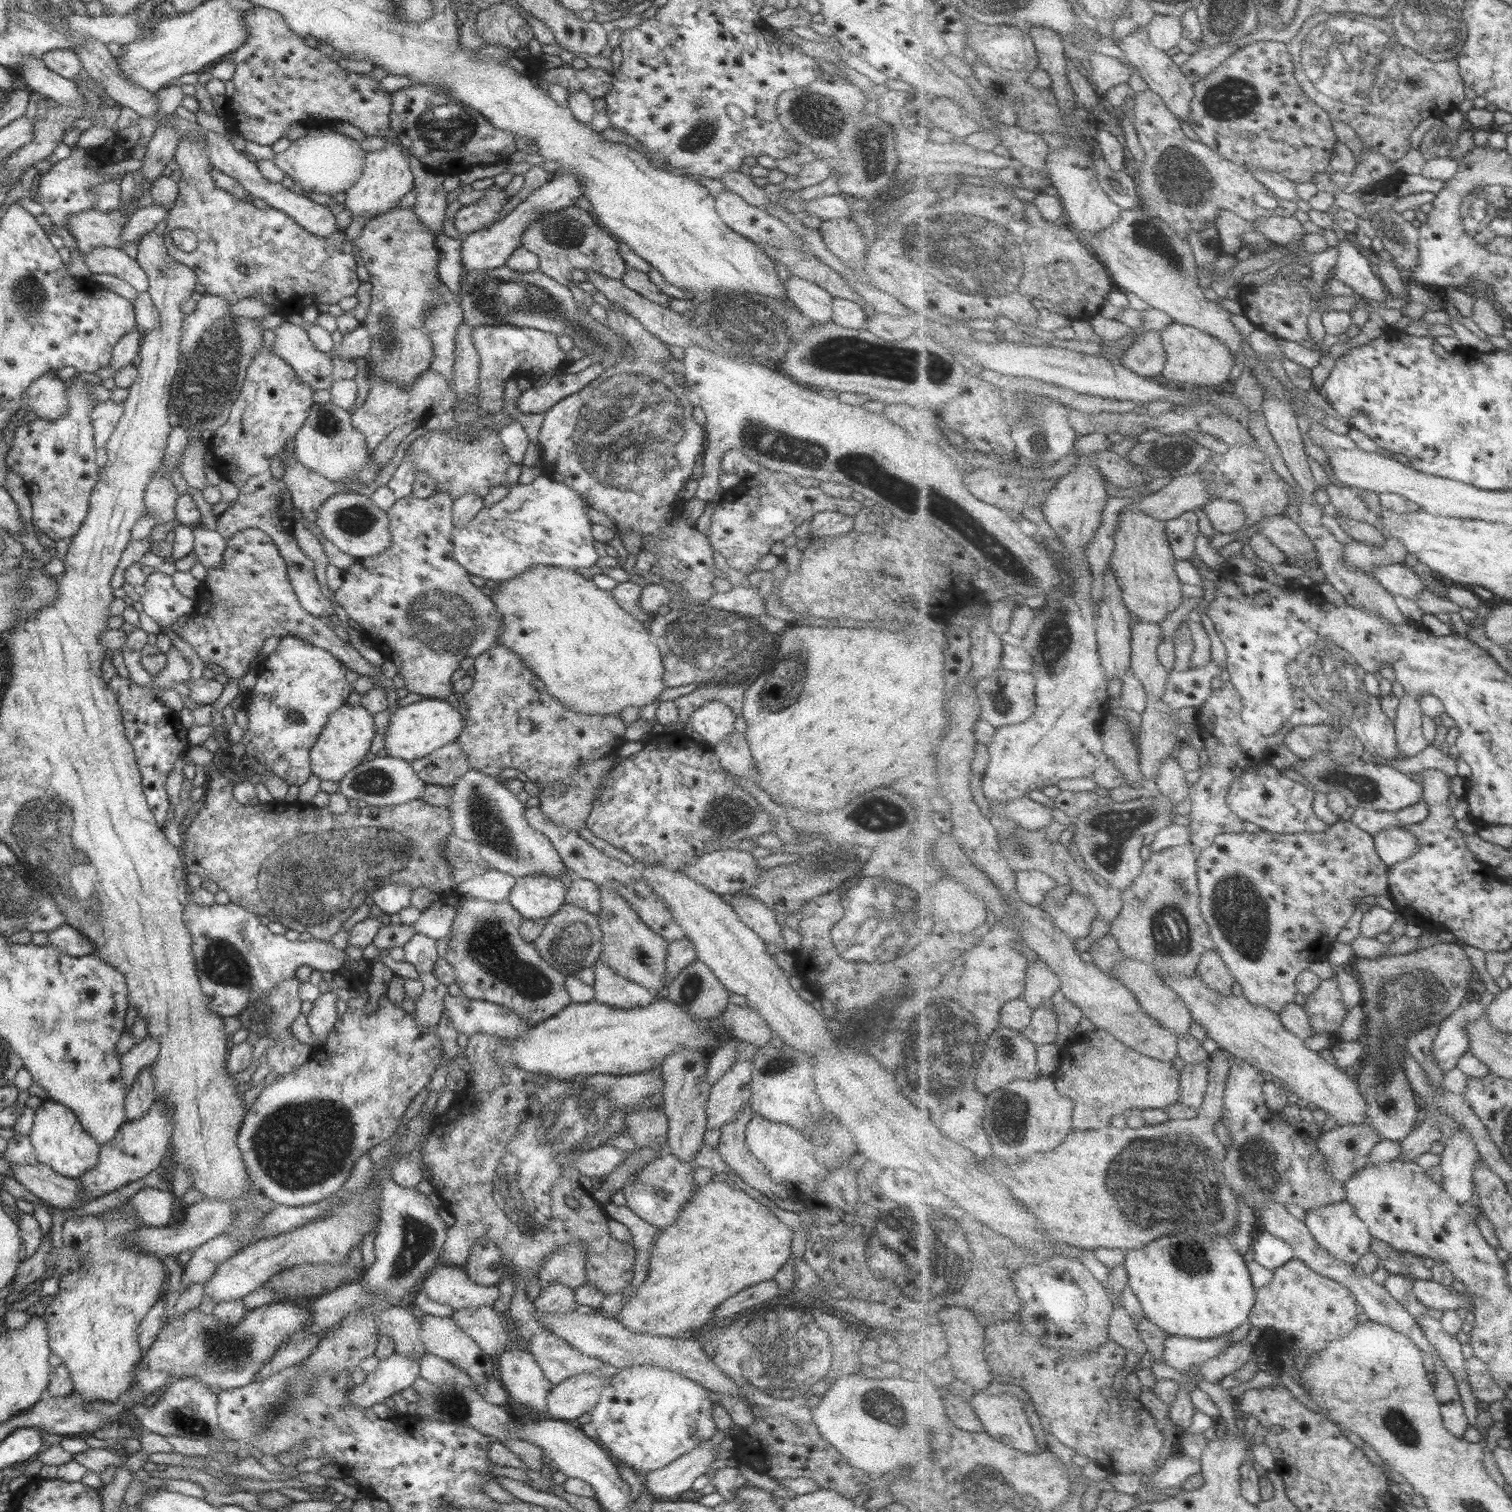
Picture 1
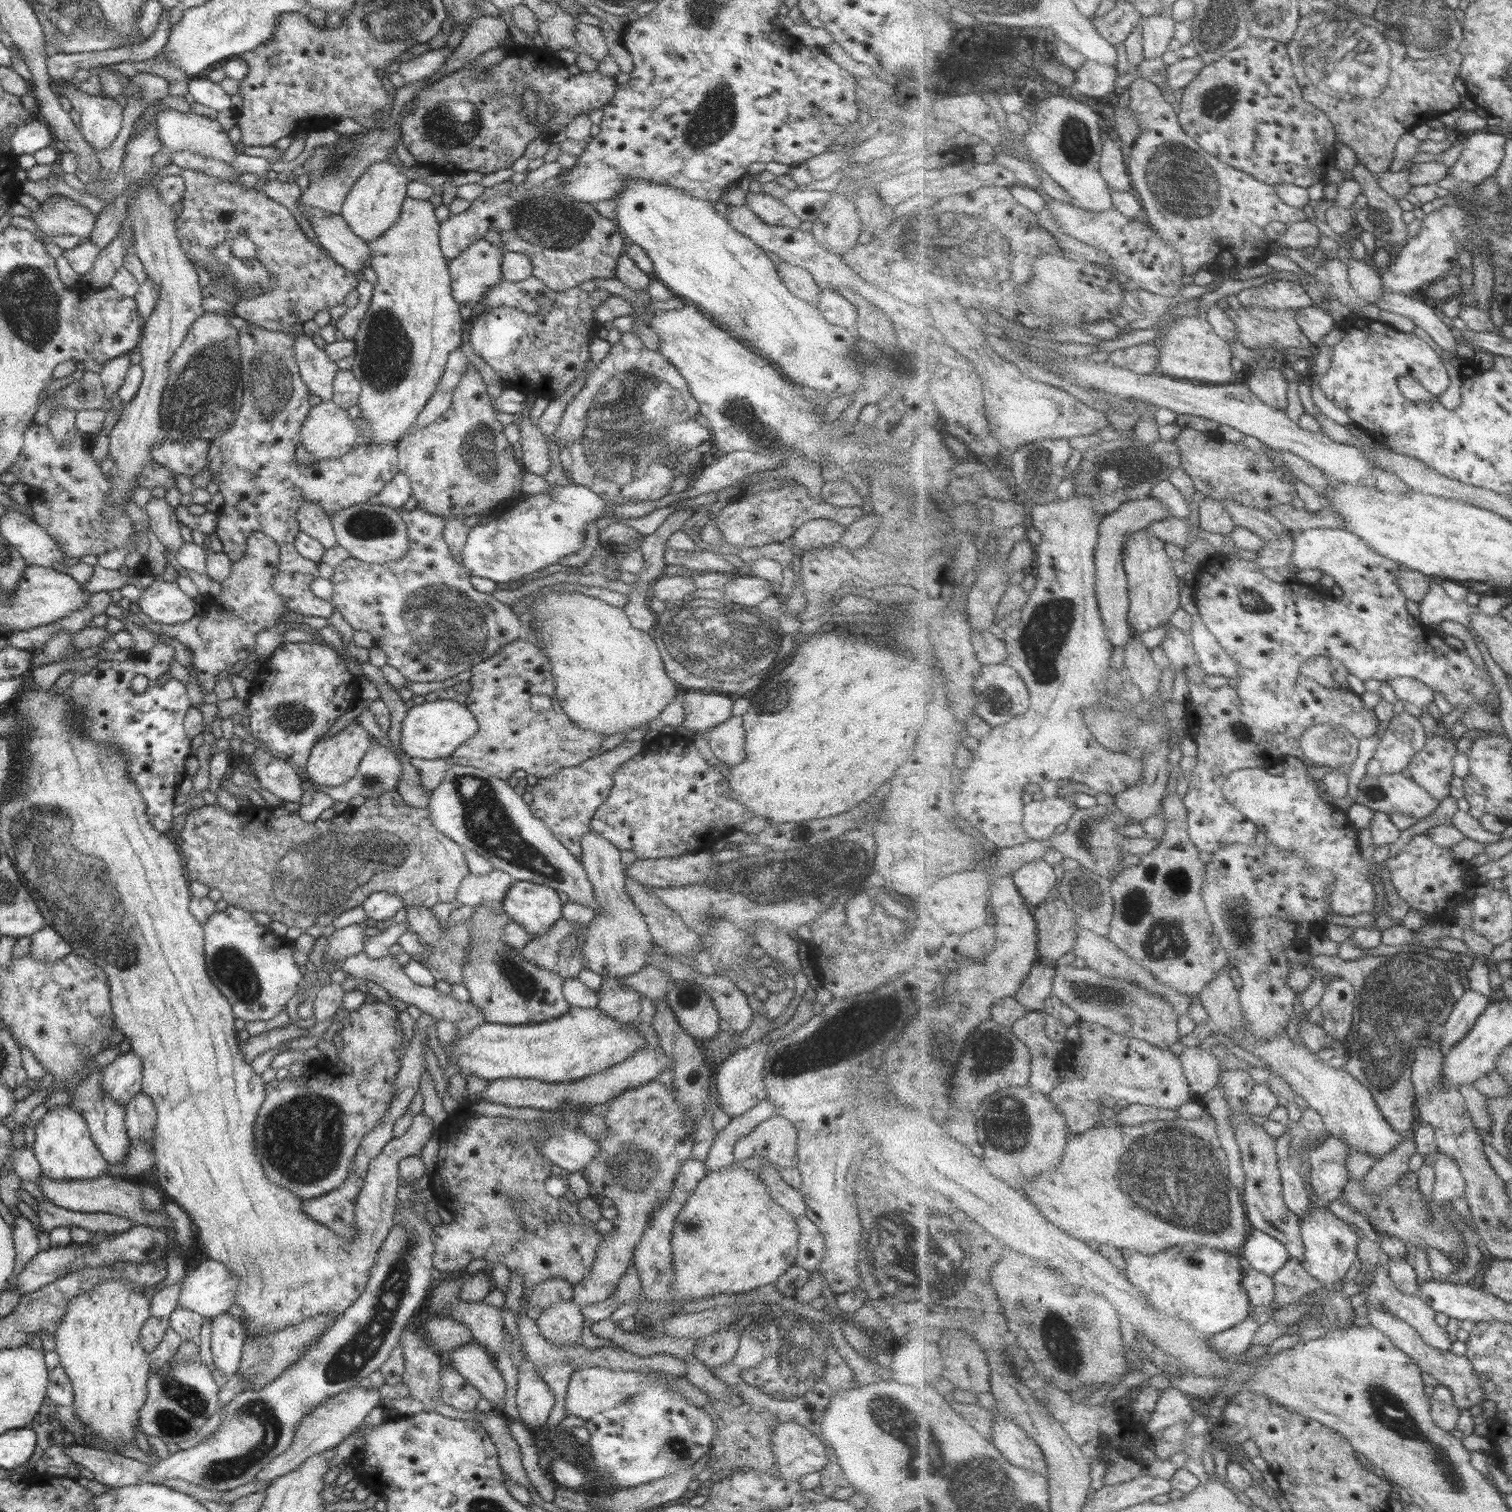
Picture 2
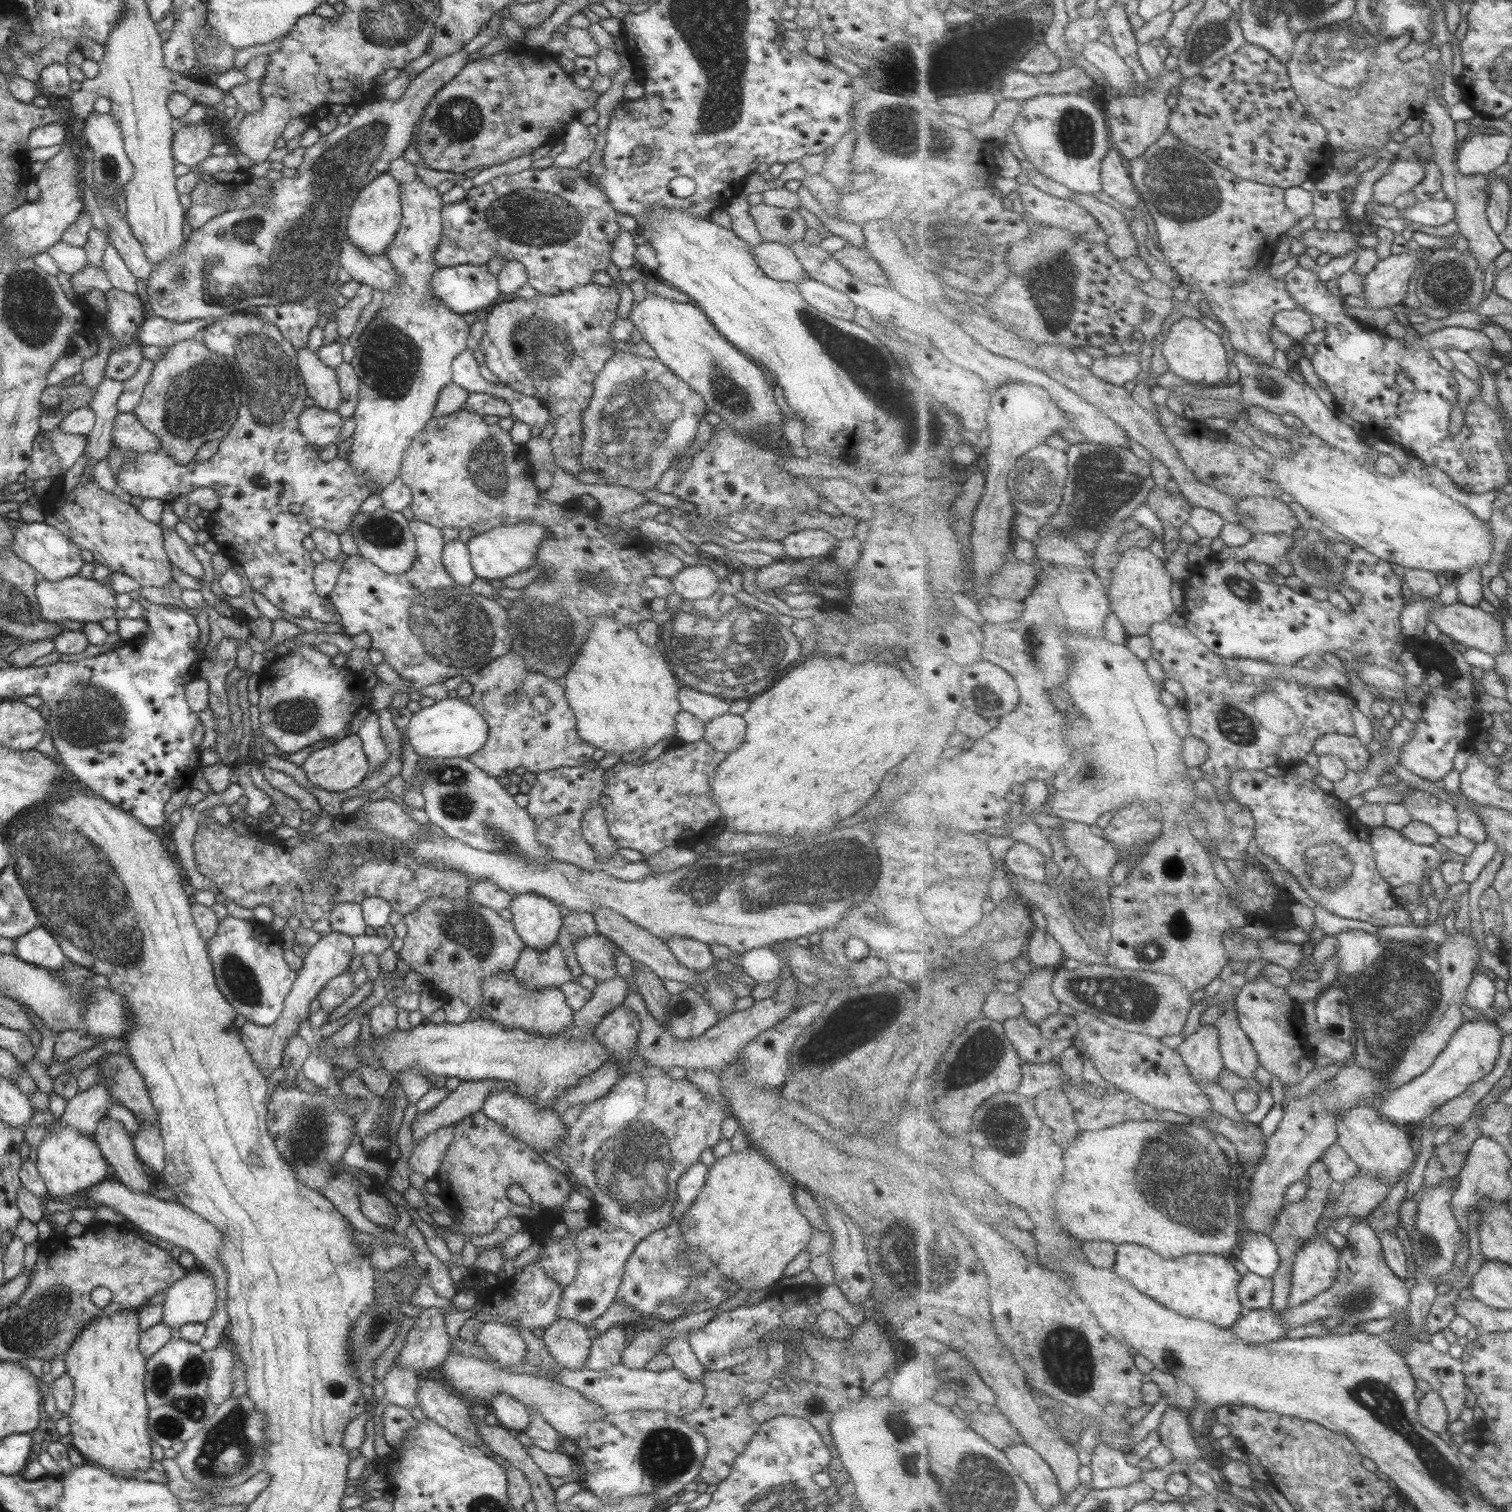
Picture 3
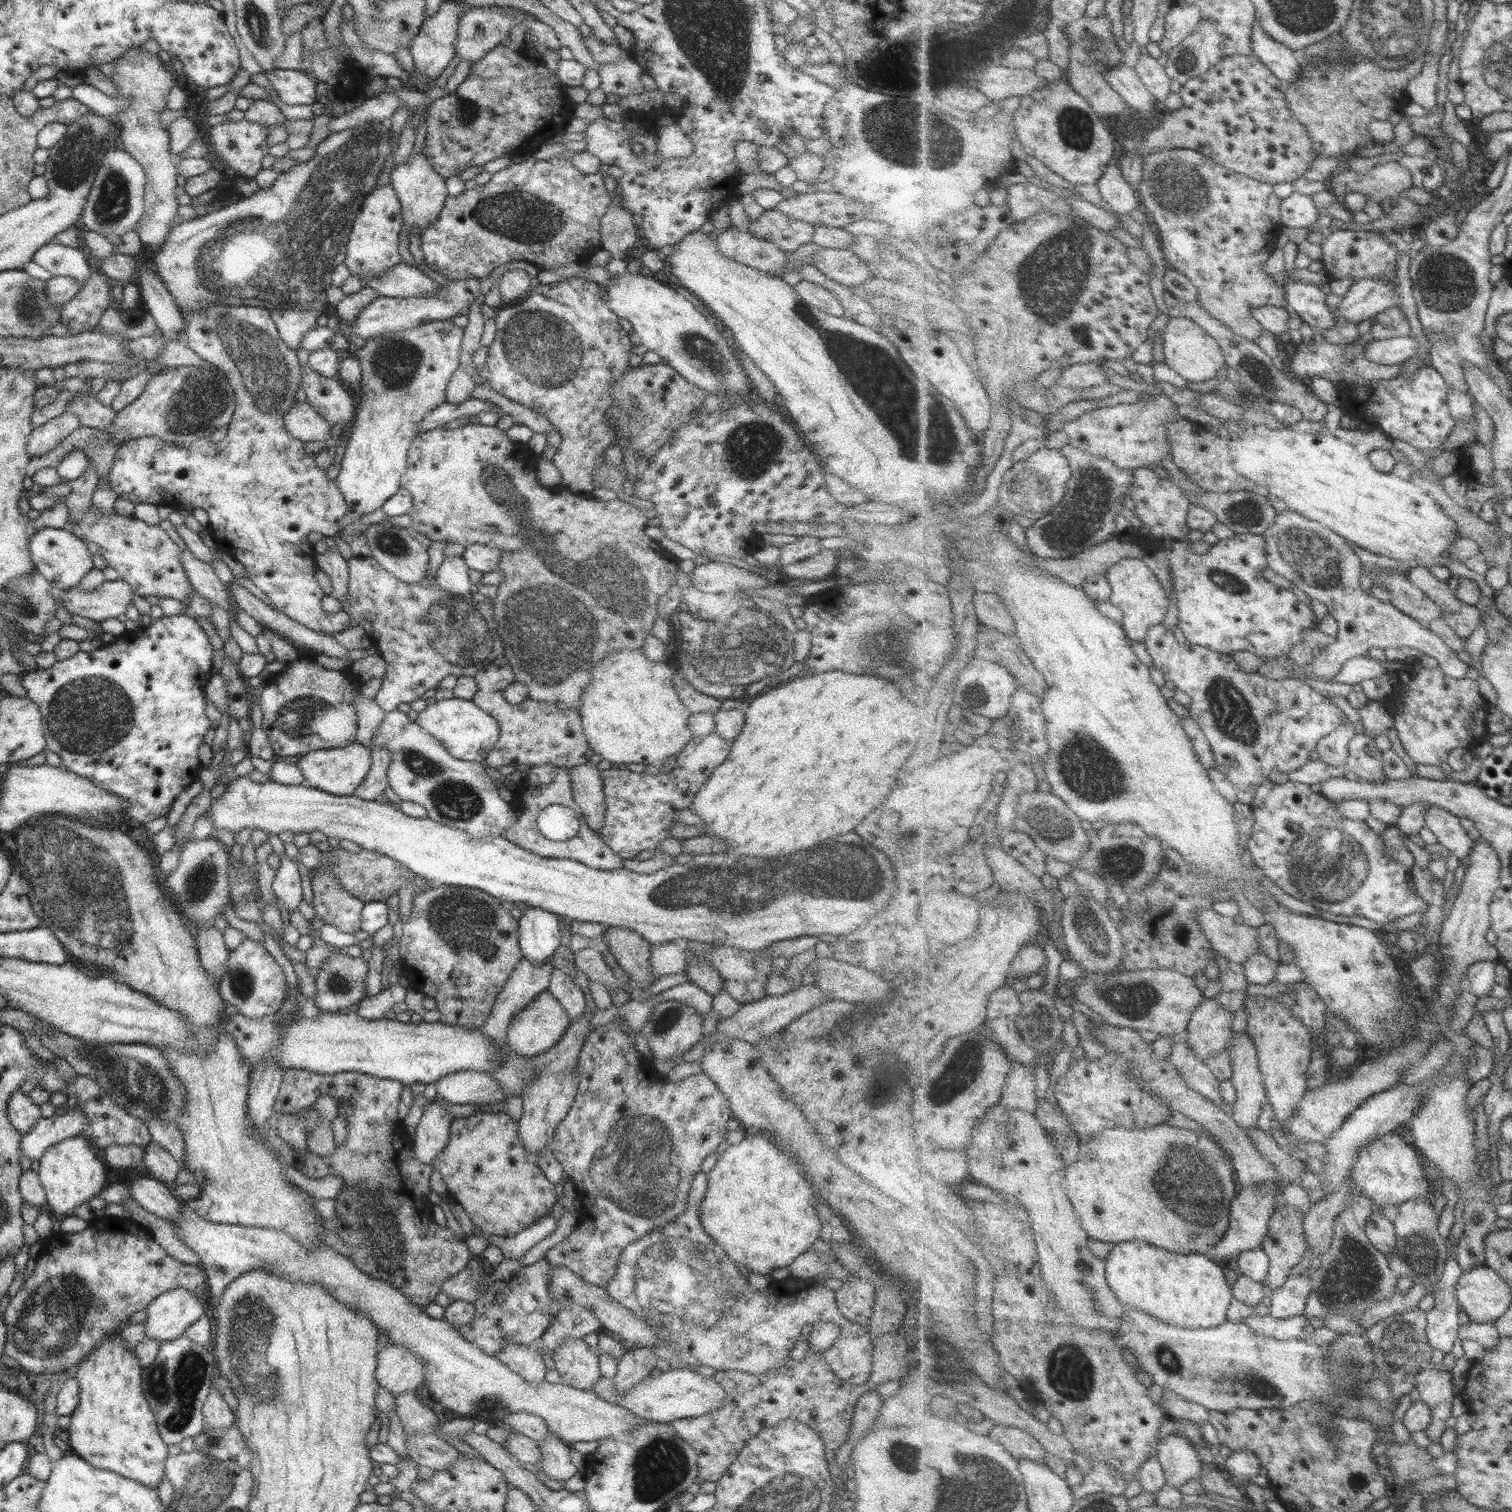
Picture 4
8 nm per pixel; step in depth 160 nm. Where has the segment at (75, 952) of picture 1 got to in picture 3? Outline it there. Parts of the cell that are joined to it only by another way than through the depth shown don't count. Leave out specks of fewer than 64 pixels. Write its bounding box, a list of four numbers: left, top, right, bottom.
[16,926,68,971]

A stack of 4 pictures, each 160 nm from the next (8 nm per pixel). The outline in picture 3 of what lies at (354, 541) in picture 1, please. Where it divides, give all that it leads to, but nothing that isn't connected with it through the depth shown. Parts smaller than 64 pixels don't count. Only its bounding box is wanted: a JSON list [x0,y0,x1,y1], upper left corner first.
[348,507,417,576]

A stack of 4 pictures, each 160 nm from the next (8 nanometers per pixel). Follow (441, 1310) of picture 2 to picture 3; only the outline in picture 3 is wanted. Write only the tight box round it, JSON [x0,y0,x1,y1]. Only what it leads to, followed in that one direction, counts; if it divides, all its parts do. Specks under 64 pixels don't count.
[475,1321,526,1366]

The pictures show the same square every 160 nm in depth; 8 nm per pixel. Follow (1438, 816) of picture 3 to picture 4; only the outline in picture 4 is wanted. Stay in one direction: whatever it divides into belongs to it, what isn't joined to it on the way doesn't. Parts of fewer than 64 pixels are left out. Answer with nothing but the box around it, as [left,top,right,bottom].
[1427,805,1476,859]

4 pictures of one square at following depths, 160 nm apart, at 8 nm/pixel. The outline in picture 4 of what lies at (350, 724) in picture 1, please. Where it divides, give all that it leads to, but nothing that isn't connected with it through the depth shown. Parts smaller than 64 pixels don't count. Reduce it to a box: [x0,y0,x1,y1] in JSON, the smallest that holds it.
[295,742,372,796]

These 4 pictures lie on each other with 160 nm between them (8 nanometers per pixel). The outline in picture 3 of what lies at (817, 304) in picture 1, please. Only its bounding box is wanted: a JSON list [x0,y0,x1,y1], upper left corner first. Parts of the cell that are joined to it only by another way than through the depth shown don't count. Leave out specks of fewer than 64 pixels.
[752,241,807,285]

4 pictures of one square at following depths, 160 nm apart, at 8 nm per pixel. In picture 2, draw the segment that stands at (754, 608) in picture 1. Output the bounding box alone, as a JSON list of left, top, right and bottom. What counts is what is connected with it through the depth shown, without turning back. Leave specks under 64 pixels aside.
[723,575,777,607]

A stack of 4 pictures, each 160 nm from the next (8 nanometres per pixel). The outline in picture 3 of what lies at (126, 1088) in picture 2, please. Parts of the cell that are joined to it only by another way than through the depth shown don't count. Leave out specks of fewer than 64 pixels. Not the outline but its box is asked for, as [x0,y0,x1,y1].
[56,1080,116,1138]

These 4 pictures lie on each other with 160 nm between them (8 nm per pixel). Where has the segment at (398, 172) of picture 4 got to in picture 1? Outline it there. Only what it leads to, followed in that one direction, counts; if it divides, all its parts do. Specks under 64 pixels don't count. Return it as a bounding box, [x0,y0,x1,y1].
[355,206,442,387]

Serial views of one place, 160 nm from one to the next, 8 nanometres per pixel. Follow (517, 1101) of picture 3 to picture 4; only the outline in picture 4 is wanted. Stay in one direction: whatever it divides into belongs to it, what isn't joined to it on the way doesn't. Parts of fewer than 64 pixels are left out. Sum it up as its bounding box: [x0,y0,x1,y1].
[434,1070,508,1109]

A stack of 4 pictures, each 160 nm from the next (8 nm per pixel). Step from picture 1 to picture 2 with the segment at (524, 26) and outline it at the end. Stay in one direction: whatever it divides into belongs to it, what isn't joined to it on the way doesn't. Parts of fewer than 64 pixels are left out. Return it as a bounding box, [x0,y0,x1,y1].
[439,16,511,75]

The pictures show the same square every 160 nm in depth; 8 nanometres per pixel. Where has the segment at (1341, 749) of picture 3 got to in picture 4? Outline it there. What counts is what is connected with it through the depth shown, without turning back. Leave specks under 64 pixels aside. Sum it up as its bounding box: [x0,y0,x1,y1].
[1347,733,1388,782]

